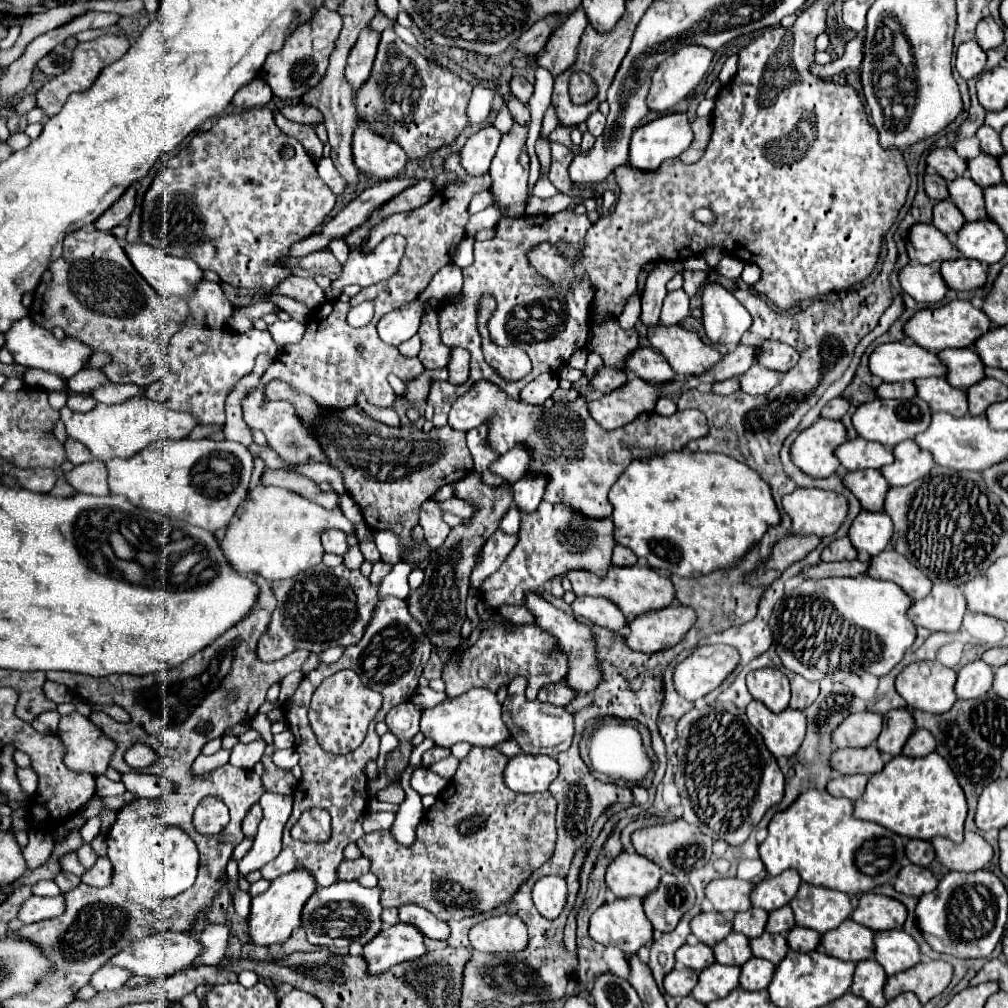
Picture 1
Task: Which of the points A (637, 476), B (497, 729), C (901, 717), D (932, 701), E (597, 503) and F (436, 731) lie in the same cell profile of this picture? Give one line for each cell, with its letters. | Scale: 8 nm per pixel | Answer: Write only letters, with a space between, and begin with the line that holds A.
A
B F
C
D
E

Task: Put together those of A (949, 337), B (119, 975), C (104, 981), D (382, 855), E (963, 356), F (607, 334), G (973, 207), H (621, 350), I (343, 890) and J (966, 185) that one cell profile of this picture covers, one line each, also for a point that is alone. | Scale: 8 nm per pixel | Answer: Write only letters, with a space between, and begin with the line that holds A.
A
B C
D
E
F H
G J
I

